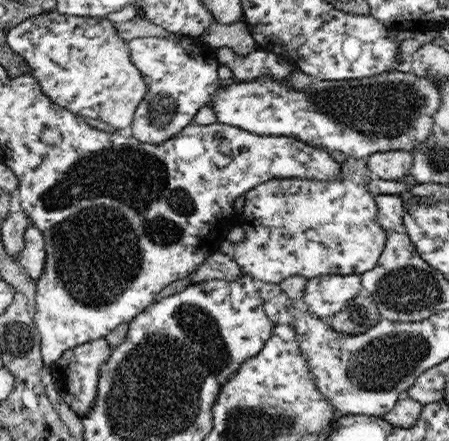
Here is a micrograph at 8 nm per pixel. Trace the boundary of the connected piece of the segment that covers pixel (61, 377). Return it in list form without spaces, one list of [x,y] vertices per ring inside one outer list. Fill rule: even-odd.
[[[105,338],[91,340],[89,343],[80,344],[80,346],[68,349],[50,366],[58,394],[76,414],[84,416],[88,411],[91,411],[97,399],[95,398],[96,393],[99,390],[99,372],[103,364],[110,358],[111,349],[112,347],[107,343]]]

